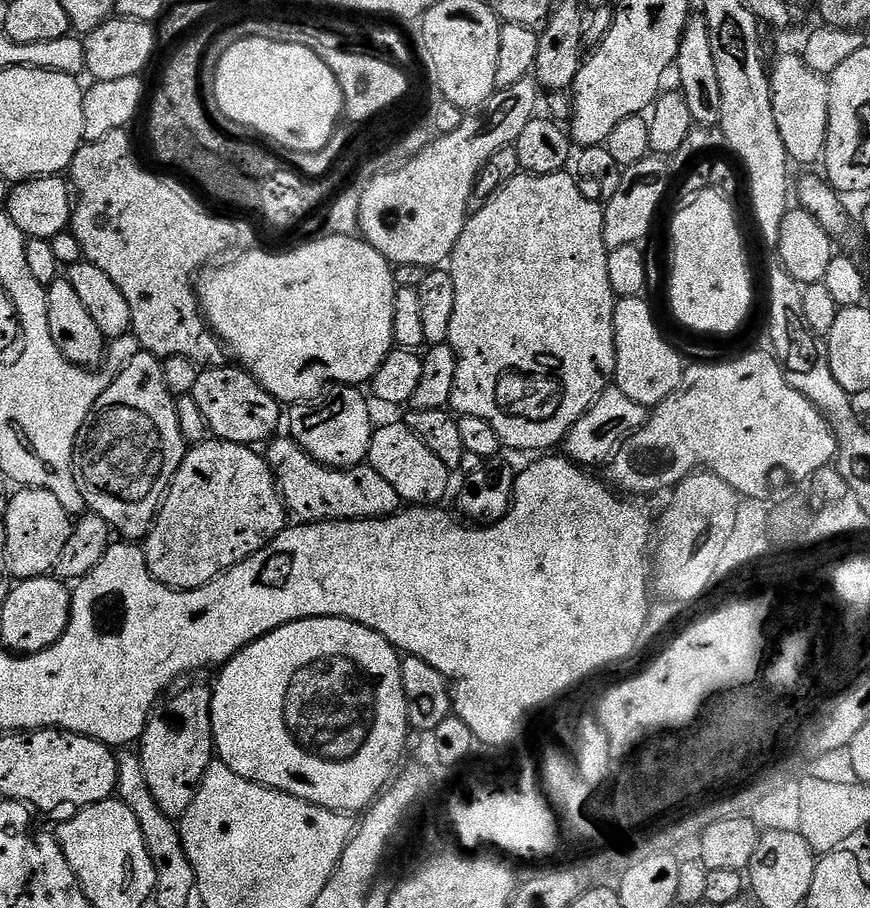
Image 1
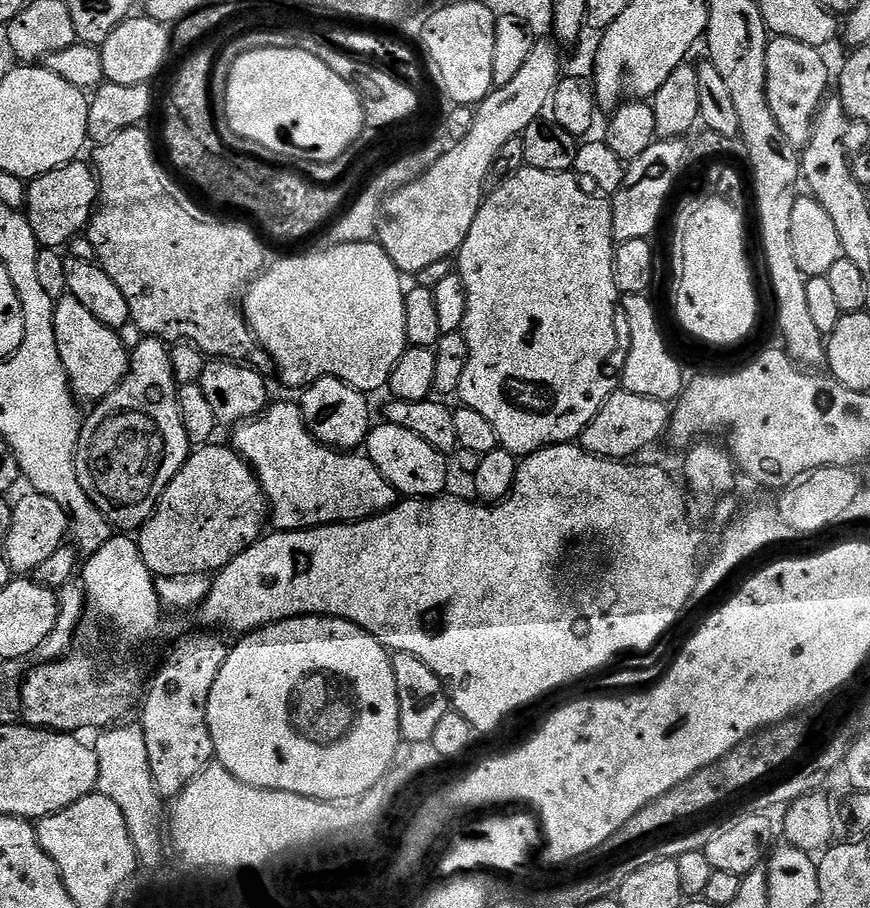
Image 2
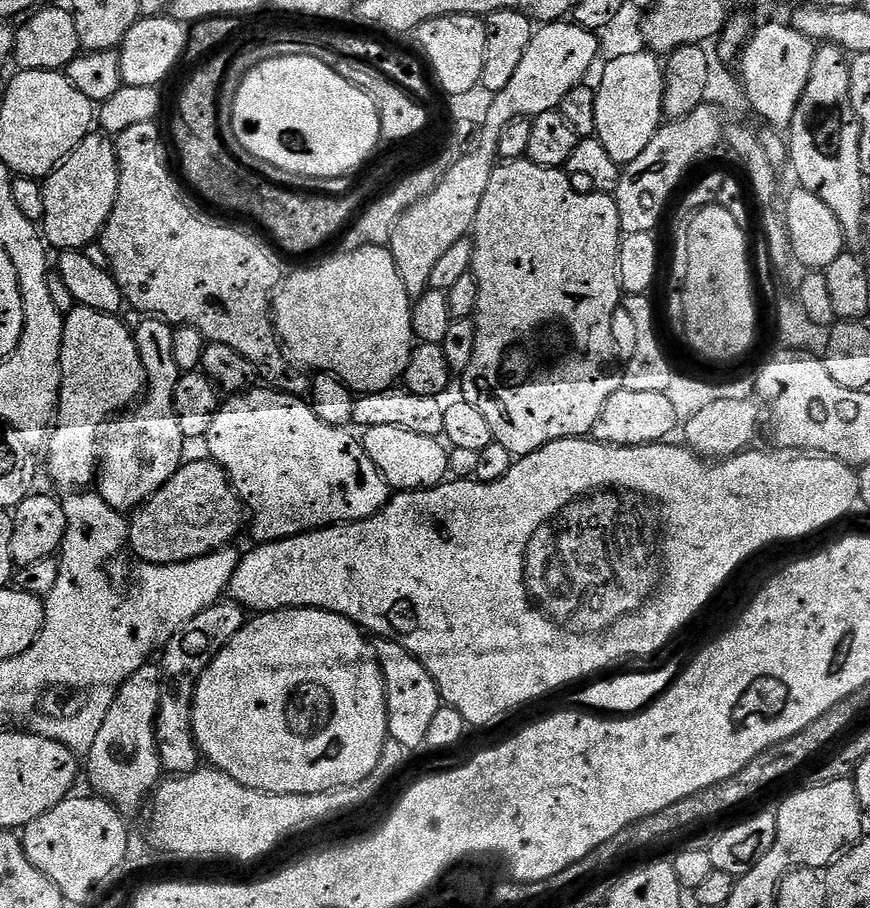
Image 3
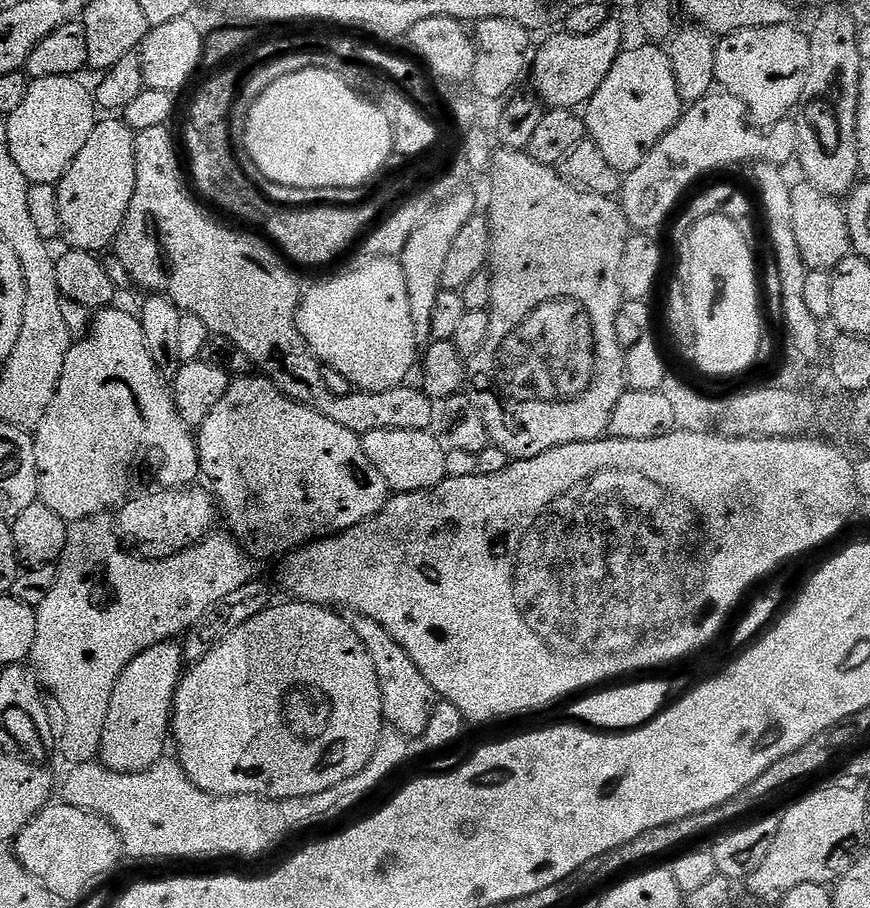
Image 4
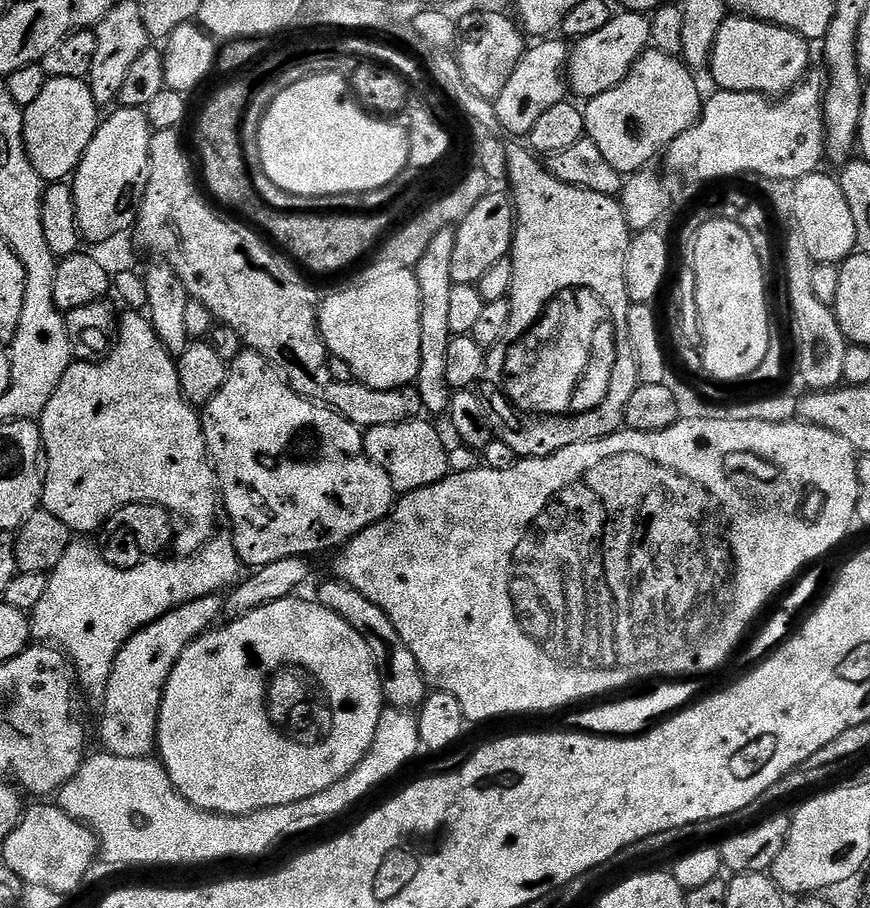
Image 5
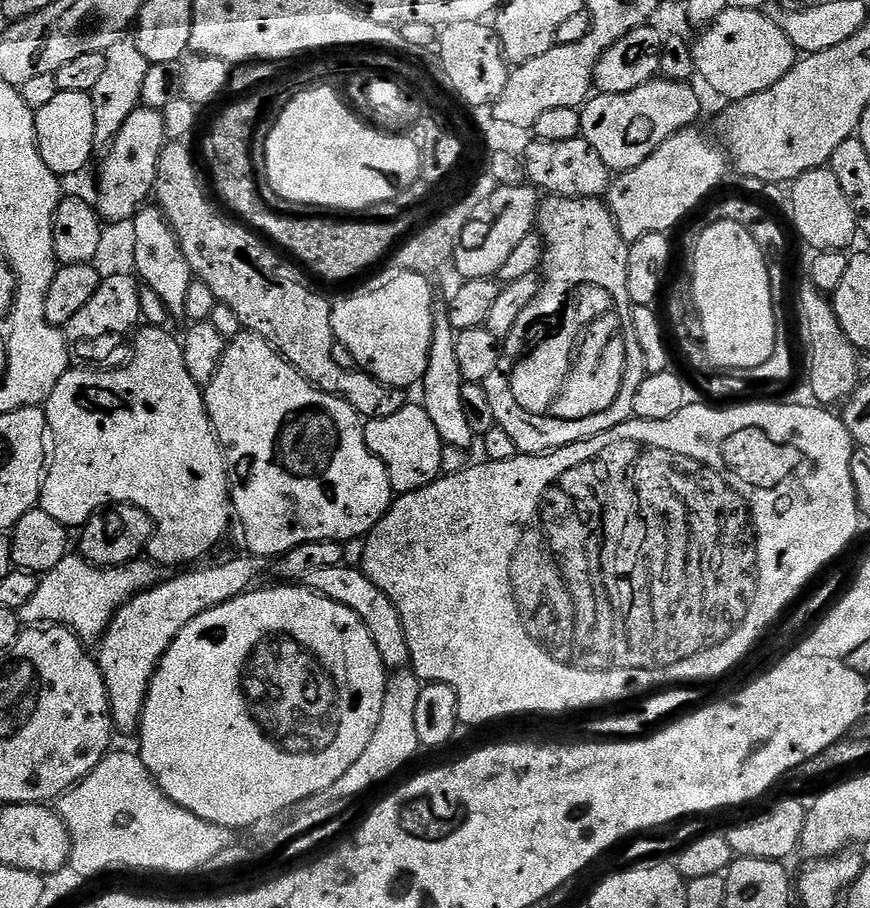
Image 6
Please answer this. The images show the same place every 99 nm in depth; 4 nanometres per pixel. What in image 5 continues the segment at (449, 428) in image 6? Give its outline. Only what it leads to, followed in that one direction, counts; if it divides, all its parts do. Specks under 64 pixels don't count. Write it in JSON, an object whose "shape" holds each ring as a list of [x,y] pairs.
{"shape":[[[452,228],[439,232],[414,269],[418,278],[418,294],[422,310],[422,354],[418,366],[418,378],[414,386],[424,403],[424,412],[428,414],[447,413],[450,399],[450,389],[446,382],[446,350],[453,337],[450,330],[449,307],[450,290],[453,285],[450,278],[450,262],[454,258],[455,237],[456,233]]]}

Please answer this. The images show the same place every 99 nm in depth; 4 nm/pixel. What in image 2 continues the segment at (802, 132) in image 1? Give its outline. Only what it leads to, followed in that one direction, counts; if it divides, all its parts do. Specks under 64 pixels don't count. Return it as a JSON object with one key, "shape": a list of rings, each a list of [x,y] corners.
{"shape":[[[772,36],[768,42],[766,98],[770,102],[770,114],[774,114],[778,130],[786,134],[786,142],[793,144],[797,150],[802,150],[810,142],[816,112],[829,95],[828,64],[824,55],[821,49],[806,46],[806,42],[794,42],[794,38]]]}

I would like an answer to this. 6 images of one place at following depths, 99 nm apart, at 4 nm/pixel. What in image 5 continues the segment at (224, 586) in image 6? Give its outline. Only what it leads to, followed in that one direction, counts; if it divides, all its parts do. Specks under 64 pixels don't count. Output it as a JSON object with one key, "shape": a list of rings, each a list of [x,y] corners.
{"shape":[[[203,596],[170,610],[124,643],[122,650],[118,650],[118,658],[114,658],[110,682],[102,697],[104,709],[100,712],[100,740],[104,743],[101,744],[103,751],[122,758],[142,760],[151,753],[148,751],[156,748],[156,727],[166,682],[186,646],[209,631],[221,616],[221,597]]]}

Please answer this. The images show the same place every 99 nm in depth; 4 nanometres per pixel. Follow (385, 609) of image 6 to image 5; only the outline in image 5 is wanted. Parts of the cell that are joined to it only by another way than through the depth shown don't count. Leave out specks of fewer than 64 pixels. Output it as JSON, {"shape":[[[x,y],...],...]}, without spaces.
{"shape":[[[329,578],[325,584],[318,585],[314,599],[326,610],[334,610],[334,614],[350,622],[350,626],[354,626],[354,630],[366,638],[366,646],[370,646],[370,654],[374,654],[374,662],[378,666],[385,701],[393,708],[419,709],[430,691],[430,685],[418,666],[418,658],[410,654],[410,649],[406,642],[402,642],[398,630],[394,630],[394,622],[386,618],[386,610],[382,610],[382,606],[374,606],[374,602],[370,602],[370,598],[365,598],[363,594],[358,594],[354,586],[335,578]]]}

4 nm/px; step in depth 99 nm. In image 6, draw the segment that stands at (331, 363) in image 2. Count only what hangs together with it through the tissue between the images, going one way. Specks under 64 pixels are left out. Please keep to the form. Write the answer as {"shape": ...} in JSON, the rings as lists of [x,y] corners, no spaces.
{"shape":[[[385,267],[385,272],[377,271],[373,280],[365,279],[357,292],[349,294],[345,300],[332,304],[332,329],[336,343],[346,346],[354,354],[357,365],[378,382],[389,384],[392,388],[411,389],[411,384],[419,385],[426,374],[430,362],[430,346],[434,338],[434,318],[438,311],[436,300],[432,297],[432,280],[410,270],[394,270]]]}

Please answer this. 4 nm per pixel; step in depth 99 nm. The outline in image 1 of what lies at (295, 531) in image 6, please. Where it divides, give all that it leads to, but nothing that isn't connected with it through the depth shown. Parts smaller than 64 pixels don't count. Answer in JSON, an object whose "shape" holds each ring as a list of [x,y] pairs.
{"shape":[[[276,438],[267,445],[266,459],[276,476],[284,507],[297,521],[319,522],[322,520],[382,520],[401,511],[402,501],[398,490],[367,466],[333,470],[319,464],[306,454],[291,438]]]}

